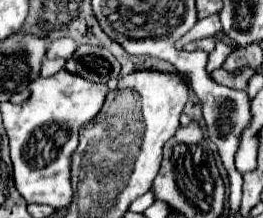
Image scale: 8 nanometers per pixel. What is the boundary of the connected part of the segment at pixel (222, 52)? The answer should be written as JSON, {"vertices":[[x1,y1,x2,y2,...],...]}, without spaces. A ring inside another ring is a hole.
{"vertices":[[218,42,216,48,210,52,210,58,208,58,208,72,216,70,216,68,222,68,224,60,228,58,228,54,232,54,232,48,234,48,234,46,230,46,230,44,226,44,226,42]]}

